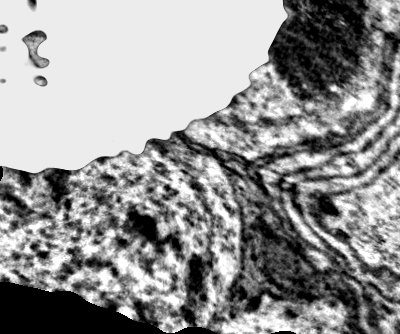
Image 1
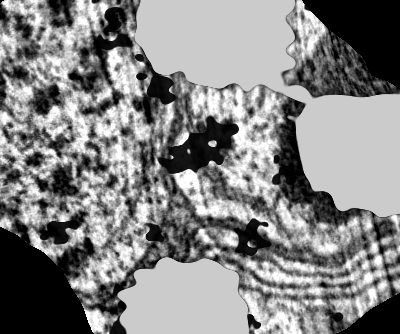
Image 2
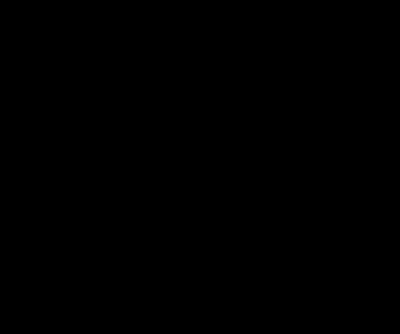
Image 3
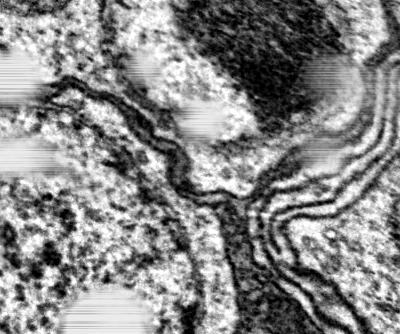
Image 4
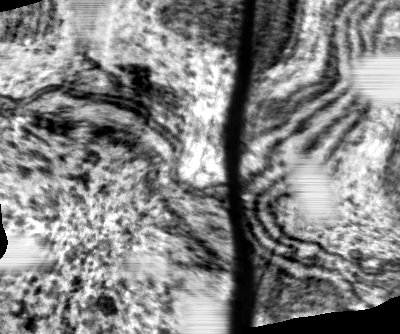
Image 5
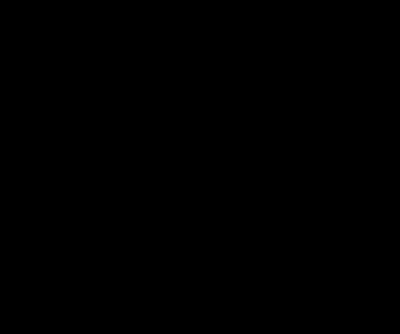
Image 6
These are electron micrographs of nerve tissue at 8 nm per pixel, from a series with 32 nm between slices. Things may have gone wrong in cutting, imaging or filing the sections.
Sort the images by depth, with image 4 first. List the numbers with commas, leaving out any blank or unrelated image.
4, 5, 1, 2

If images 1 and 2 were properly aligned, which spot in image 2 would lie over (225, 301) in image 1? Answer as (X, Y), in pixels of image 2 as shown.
(93, 293)

